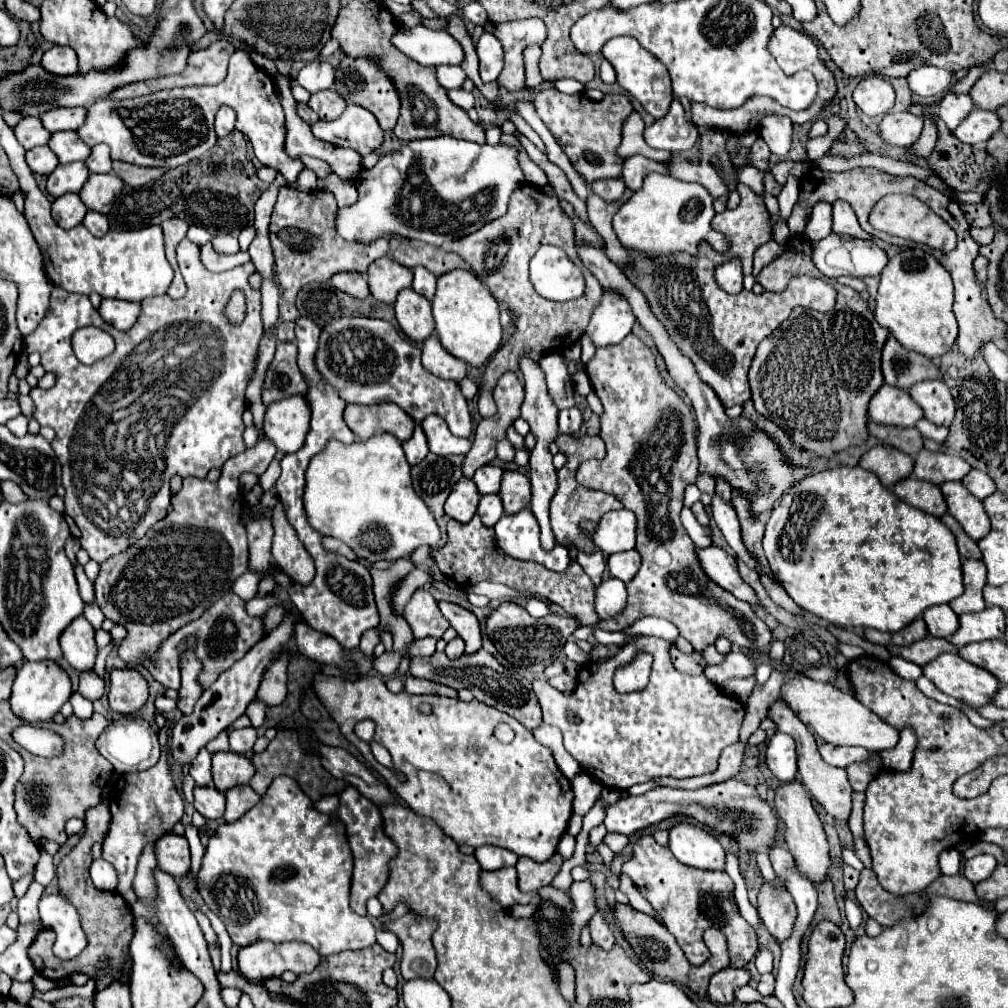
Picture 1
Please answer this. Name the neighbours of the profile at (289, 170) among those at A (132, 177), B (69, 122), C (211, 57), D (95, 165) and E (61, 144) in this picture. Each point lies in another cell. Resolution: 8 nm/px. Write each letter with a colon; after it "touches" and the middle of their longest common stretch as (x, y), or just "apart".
A: touches (138, 165)
B: touches (84, 120)
C: touches (177, 87)
D: touches (108, 148)
E: touches (82, 139)

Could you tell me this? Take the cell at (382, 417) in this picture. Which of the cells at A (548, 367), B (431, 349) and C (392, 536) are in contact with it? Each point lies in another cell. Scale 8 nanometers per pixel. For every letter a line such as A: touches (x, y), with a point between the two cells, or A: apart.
A: apart
B: apart
C: touches (380, 431)

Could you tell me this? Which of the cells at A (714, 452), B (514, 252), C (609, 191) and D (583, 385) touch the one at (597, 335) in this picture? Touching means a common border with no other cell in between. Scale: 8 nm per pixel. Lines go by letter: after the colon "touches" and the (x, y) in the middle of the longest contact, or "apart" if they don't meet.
A: touches (624, 300)
B: touches (595, 307)
C: apart
D: apart

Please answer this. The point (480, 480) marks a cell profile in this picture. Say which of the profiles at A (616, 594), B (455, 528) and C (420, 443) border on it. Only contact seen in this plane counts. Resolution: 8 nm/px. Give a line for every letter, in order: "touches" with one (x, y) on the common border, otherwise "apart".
A: apart
B: apart
C: apart

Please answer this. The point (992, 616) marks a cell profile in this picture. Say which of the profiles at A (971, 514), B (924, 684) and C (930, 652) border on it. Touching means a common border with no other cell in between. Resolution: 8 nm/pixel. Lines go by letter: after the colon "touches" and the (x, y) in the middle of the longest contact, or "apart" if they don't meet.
A: apart
B: apart
C: touches (953, 644)

